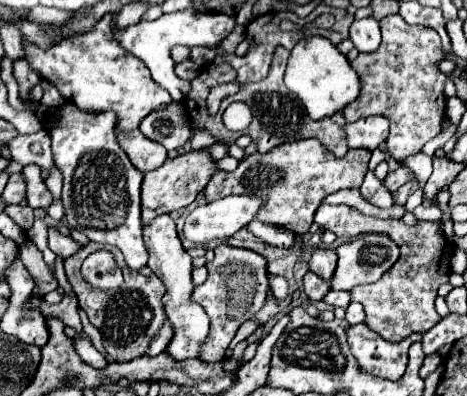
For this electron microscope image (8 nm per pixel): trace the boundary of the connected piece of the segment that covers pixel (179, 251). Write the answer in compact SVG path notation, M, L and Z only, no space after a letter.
M161 214L153 222L143 224L143 240L145 240L147 252L149 252L149 264L147 266L165 284L163 304L165 304L165 312L169 316L169 322L173 326L173 338L171 338L171 342L167 346L167 352L177 362L181 362L185 358L197 358L199 352L201 352L201 346L203 346L205 338L209 336L209 316L203 310L203 306L199 306L191 298L193 288L195 288L193 280L191 280L191 272L193 272L191 256L181 246L179 238L177 238L175 222L171 220L169 214Z

